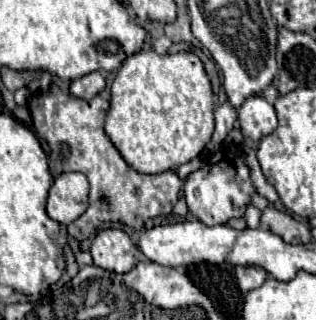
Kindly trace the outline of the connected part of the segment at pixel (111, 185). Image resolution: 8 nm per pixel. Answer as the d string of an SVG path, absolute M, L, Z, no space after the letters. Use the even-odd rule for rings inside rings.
M55 83L49 87L49 91L33 93L29 99L29 111L33 119L35 133L47 141L53 155L57 155L57 145L67 143L71 147L71 157L67 161L55 163L57 173L65 171L79 171L89 179L91 191L89 191L89 207L87 211L75 219L67 233L69 237L83 241L89 235L93 235L99 227L105 223L119 223L125 227L133 227L137 231L143 229L143 225L157 217L157 215L169 215L173 209L173 203L179 197L181 191L181 179L175 171L165 171L157 175L143 175L129 167L121 153L115 149L111 139L105 135L105 115L109 109L109 101L101 95L85 101L77 99L69 93L63 93ZM107 195L107 203L101 201L101 197Z

